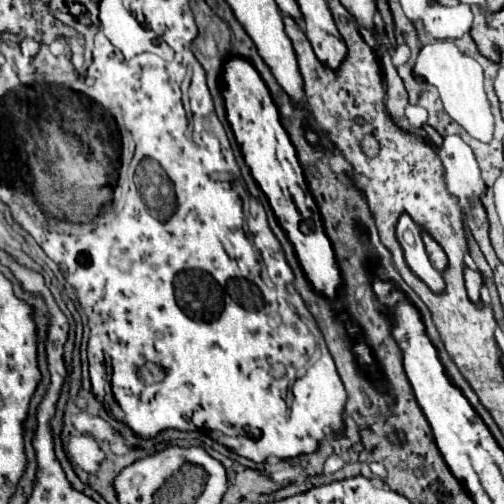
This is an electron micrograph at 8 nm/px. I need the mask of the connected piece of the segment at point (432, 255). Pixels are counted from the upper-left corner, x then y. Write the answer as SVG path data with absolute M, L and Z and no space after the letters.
M421 230L421 238L425 244L425 250L429 254L429 260L433 264L433 268L437 268L437 272L445 272L449 268L449 260L445 256L445 250L441 248L441 244L437 244L437 240L433 240L433 236L429 236L429 232Z

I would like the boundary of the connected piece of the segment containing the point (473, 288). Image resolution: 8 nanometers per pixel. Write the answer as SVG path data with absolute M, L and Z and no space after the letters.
M465 266L465 288L473 304L481 302L481 286L483 286L483 274L479 270Z

